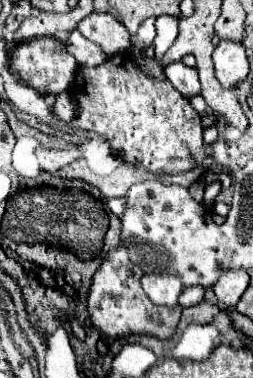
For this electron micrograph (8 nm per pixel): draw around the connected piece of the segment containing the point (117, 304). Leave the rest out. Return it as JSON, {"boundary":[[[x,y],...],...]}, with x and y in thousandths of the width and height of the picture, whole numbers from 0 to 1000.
{"boundary":[[[494,653],[431,659],[399,706],[368,728],[368,754],[352,770],[352,854],[383,865],[423,892],[478,892],[478,886],[605,886],[621,897],[668,897],[692,881],[708,854],[715,807],[660,817],[652,807],[613,807],[557,759],[565,717],[534,701]]]}

